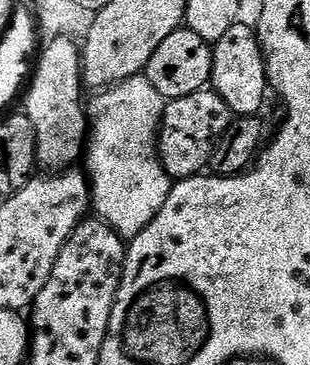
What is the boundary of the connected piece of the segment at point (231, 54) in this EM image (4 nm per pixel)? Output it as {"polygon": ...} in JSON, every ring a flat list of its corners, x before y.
{"polygon":[[240,21,213,45,213,73,210,86,219,94,221,101,229,105,232,116,258,116,263,102,269,96,267,66,263,60,263,47,259,44,259,33,254,26]]}

